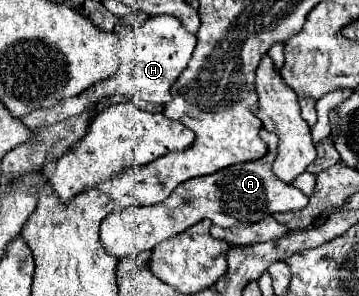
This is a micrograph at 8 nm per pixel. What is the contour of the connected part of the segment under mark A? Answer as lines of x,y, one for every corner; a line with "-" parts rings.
261,129
259,135
268,146
268,154
264,158
258,158
256,162
228,166
212,176
190,178
188,182
176,186
176,190
164,202
152,206
130,206
126,210
120,212
114,210
112,214
108,214
100,226
102,246
116,258
138,256
140,252
154,248
162,240
184,232
186,228
194,226
204,218
212,220
212,224
216,226
232,228
232,226
260,222
276,212
304,208
308,204
308,198
298,188
280,182
272,172
272,162
276,158
276,146
278,146
276,134

